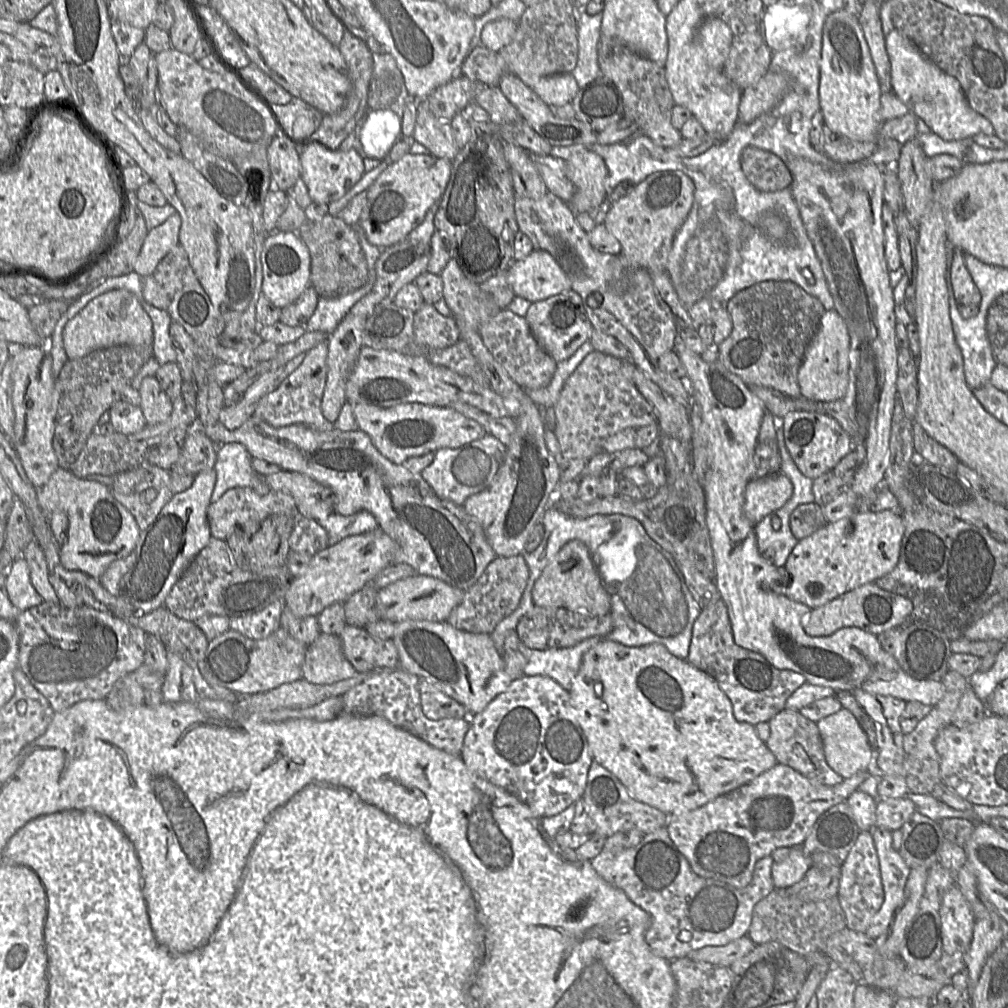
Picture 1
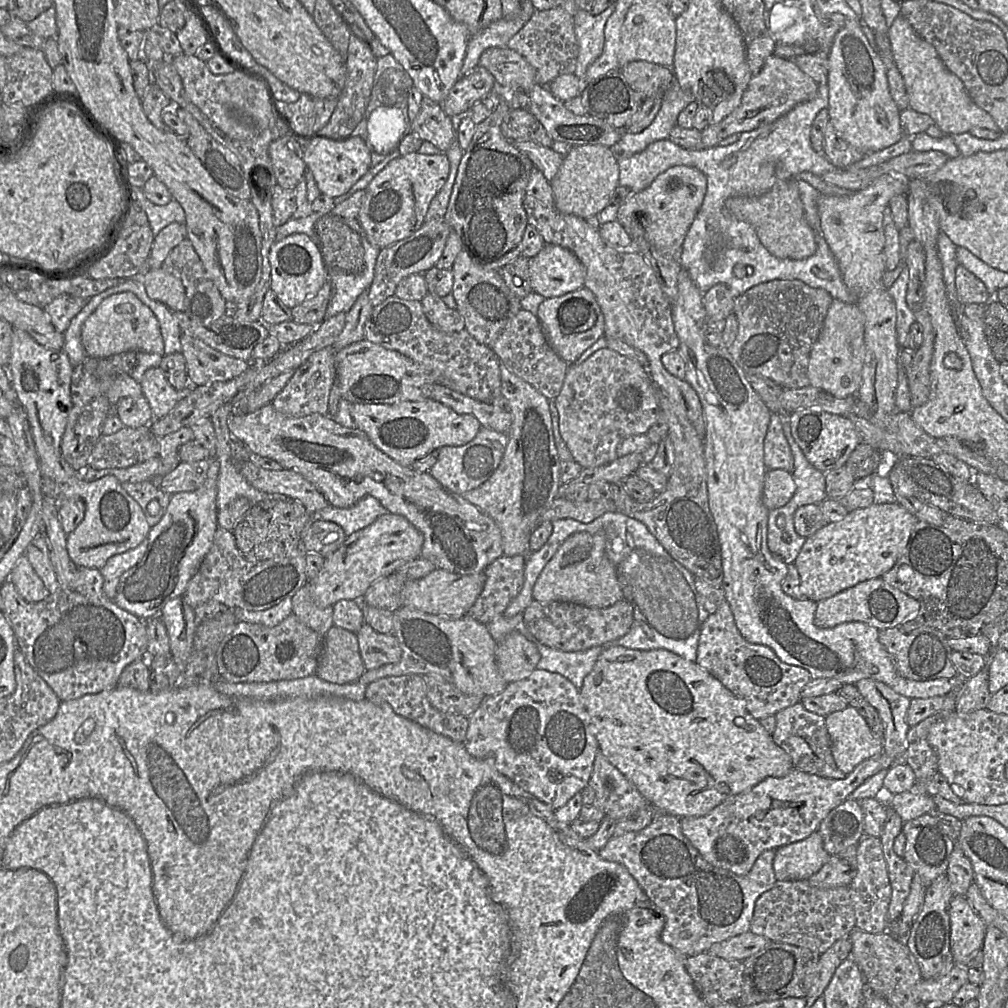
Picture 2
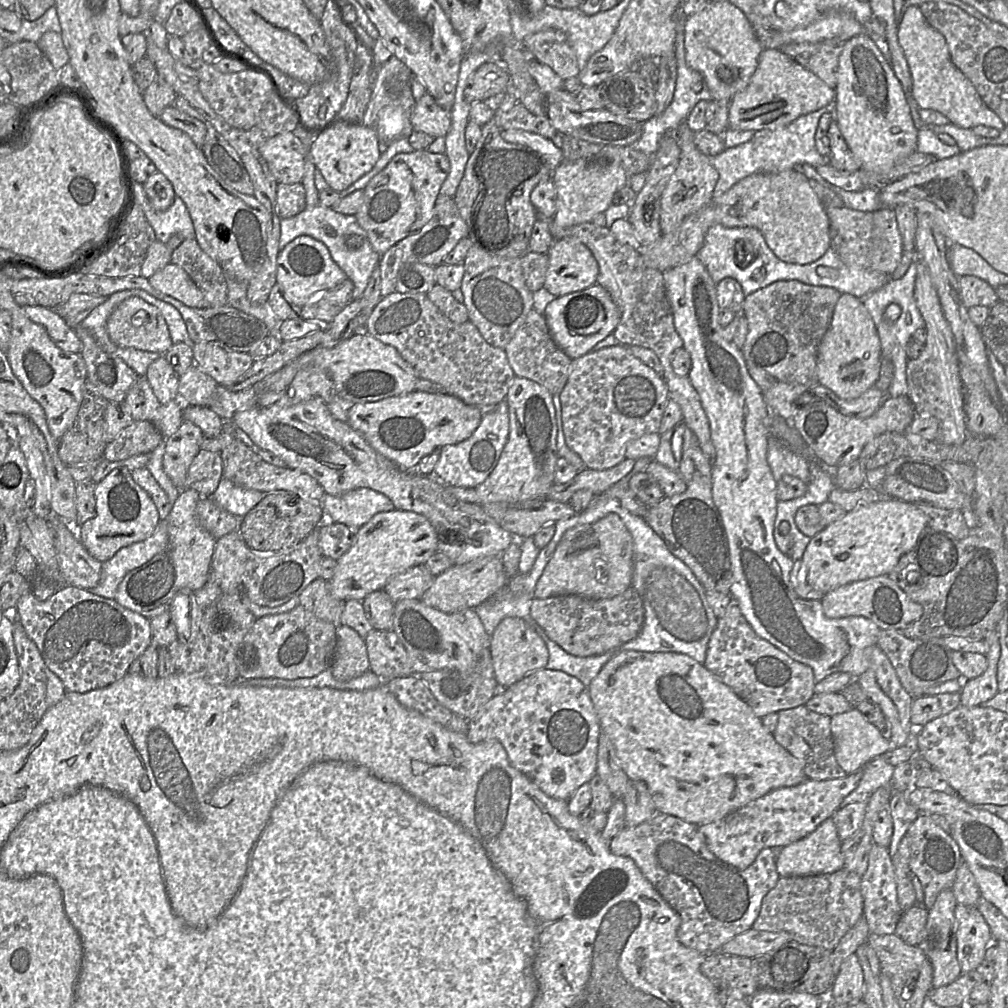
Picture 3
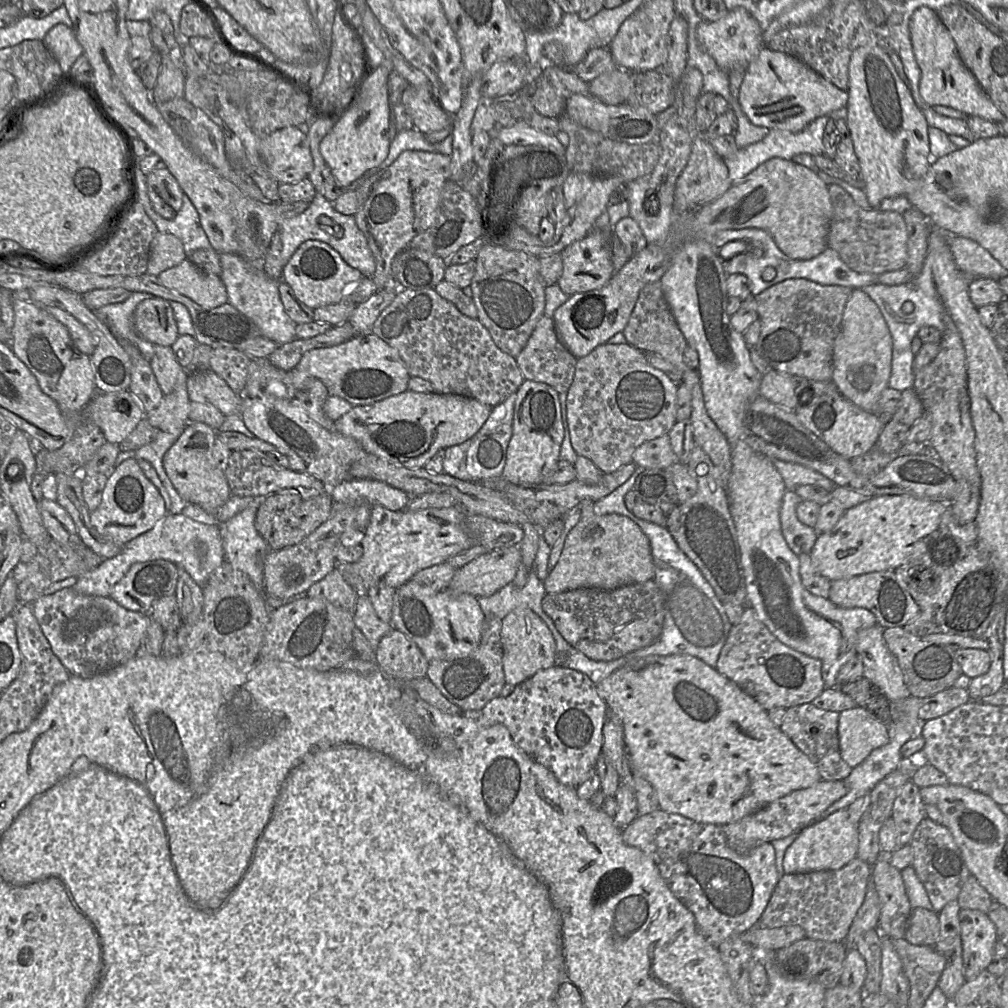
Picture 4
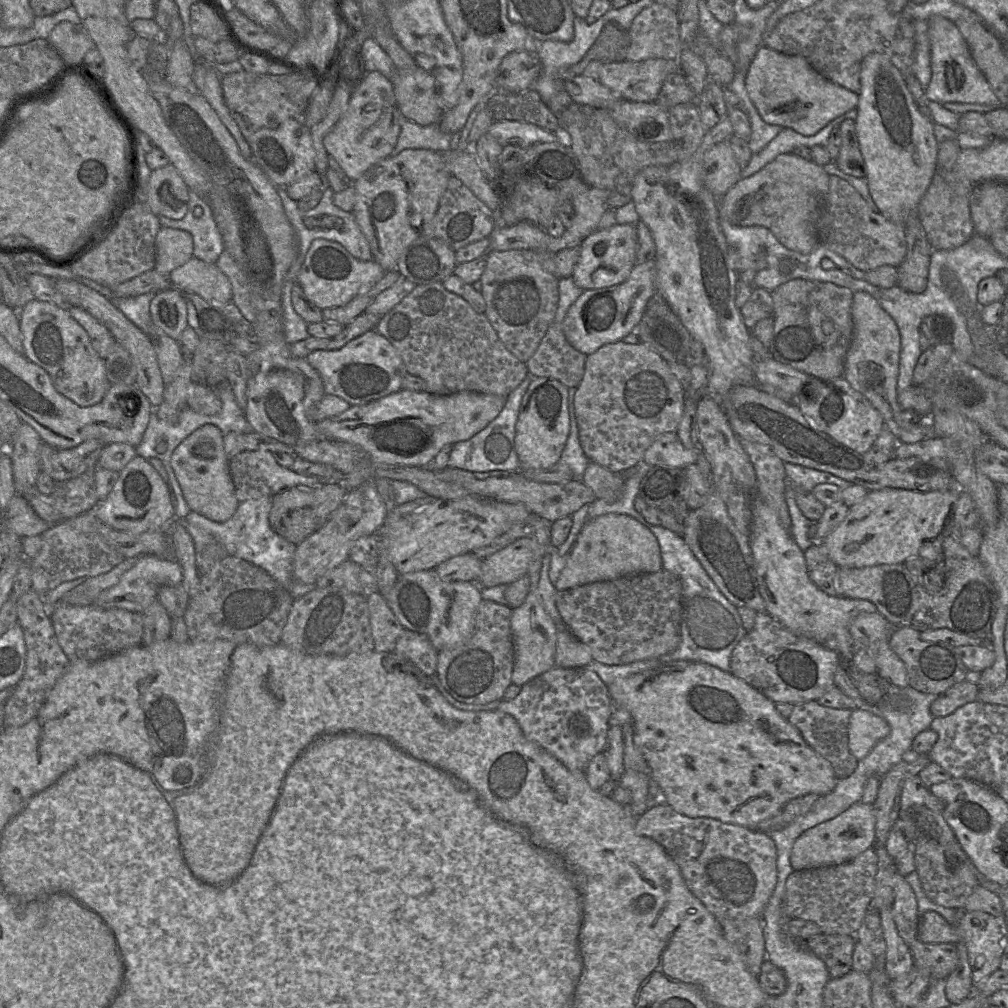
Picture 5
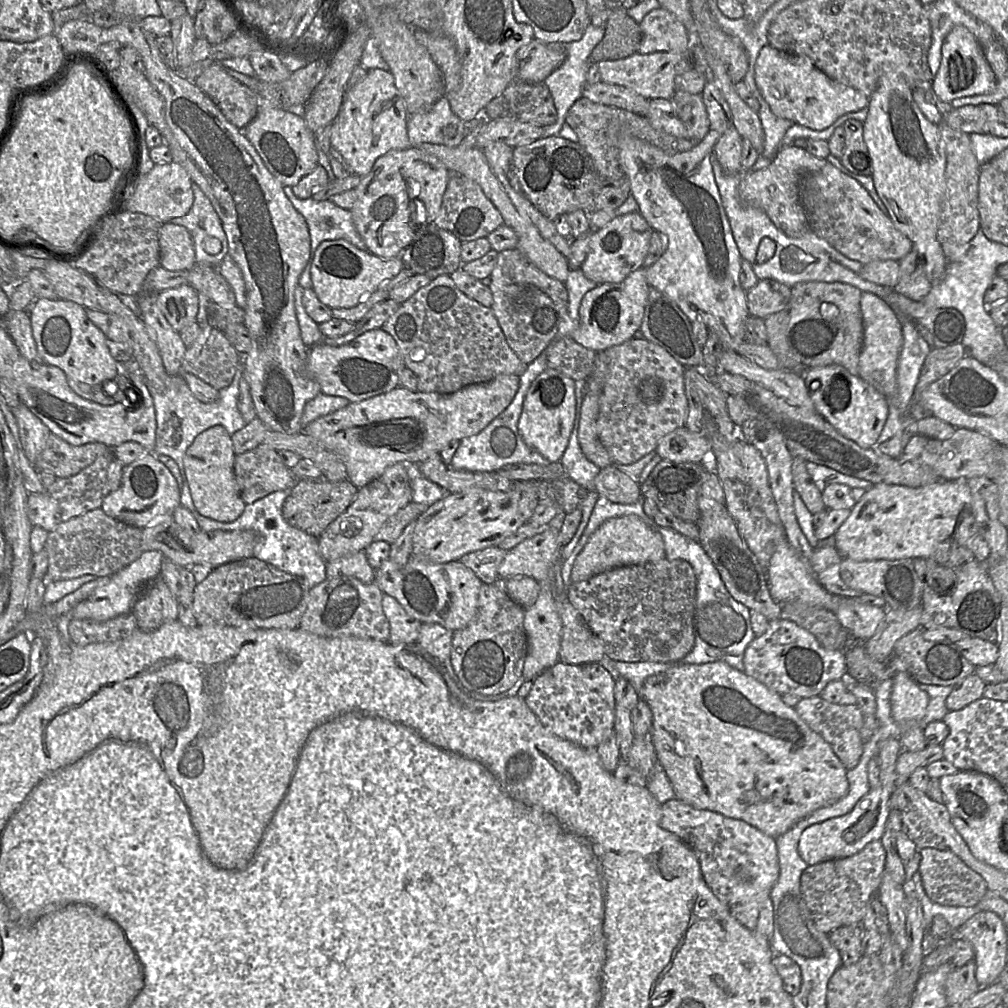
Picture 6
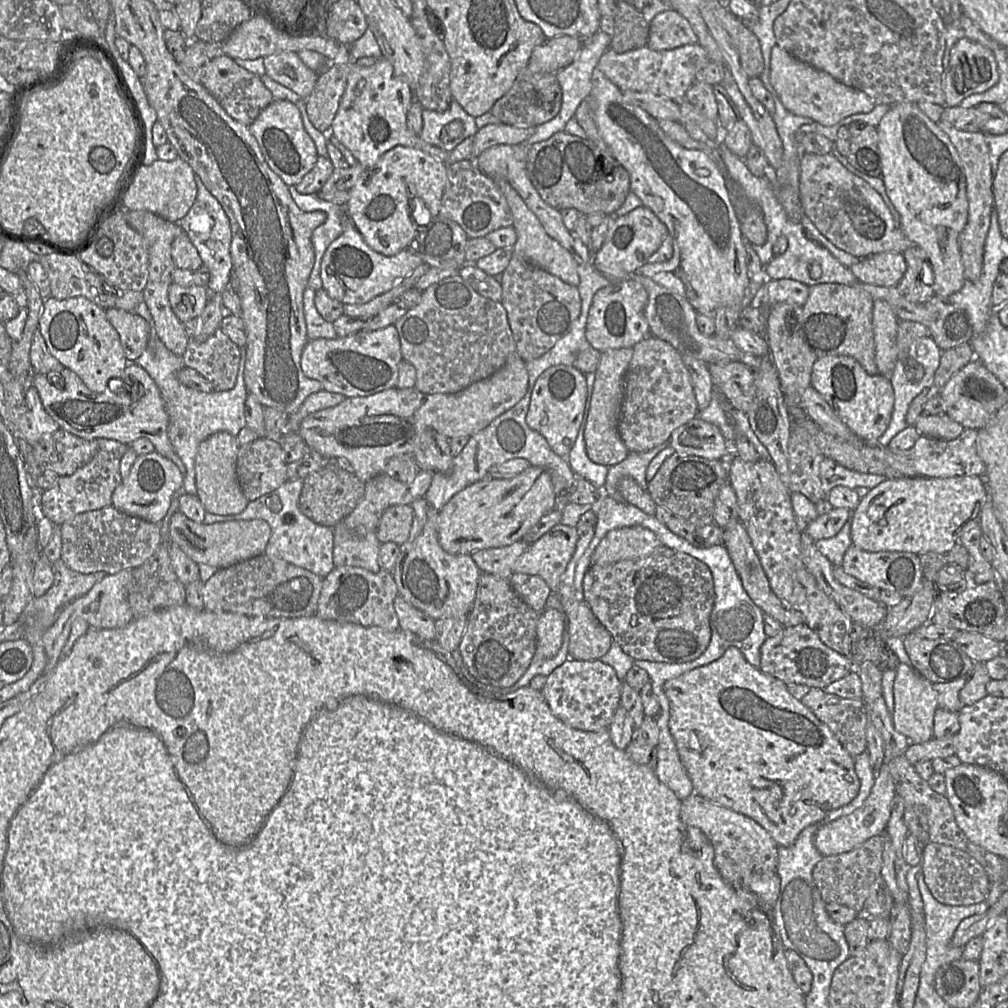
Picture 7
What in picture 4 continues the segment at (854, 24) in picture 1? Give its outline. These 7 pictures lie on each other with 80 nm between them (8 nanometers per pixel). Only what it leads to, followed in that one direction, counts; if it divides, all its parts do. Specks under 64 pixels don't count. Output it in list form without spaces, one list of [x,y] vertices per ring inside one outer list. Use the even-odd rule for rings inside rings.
[[[862,46],[854,50],[849,62],[846,123],[860,163],[860,179],[871,209],[879,209],[886,198],[905,196],[921,185],[933,158],[930,155],[929,125],[901,80],[889,56],[877,46]]]

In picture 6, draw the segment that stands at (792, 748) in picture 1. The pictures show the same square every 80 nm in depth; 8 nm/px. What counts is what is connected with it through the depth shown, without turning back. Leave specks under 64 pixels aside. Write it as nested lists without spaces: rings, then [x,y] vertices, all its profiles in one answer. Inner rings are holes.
[[[814,696],[800,699],[794,709],[808,727],[831,746],[848,771],[858,764],[865,742],[861,737],[864,715],[857,704],[838,705],[827,702],[820,696]]]

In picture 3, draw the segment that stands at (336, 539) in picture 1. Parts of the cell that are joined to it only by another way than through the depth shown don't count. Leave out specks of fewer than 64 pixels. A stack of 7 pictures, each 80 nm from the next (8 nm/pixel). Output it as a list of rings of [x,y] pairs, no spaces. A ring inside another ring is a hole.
[[[358,488],[340,495],[326,494],[323,499],[323,524],[341,523],[356,532],[377,513],[394,510],[394,504],[386,495],[370,488]]]

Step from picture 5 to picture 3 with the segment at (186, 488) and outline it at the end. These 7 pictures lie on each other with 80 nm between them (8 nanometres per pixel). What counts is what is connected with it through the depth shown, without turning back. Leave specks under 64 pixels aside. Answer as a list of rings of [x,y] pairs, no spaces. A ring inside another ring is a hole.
[[[184,421],[172,436],[165,438],[163,470],[172,484],[182,490],[188,469],[201,451],[204,435],[199,427]]]

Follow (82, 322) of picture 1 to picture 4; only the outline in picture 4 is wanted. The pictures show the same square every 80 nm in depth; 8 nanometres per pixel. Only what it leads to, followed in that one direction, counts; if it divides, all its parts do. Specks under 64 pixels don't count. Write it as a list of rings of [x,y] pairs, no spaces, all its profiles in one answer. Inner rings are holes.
[[[161,298],[140,302],[132,325],[139,337],[154,345],[171,347],[179,337],[173,310],[169,302]]]

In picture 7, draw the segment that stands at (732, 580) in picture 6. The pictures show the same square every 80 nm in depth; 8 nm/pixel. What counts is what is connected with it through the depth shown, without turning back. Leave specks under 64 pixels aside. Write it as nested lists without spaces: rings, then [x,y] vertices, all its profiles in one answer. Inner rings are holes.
[[[739,521],[735,524],[730,524],[724,528],[723,544],[727,549],[729,556],[734,564],[734,567],[741,579],[743,588],[751,598],[751,600],[768,616],[773,617],[776,621],[781,623],[783,627],[797,626],[804,624],[803,614],[791,608],[780,600],[771,590],[768,579],[761,566],[760,560],[751,544],[749,535],[745,527]]]

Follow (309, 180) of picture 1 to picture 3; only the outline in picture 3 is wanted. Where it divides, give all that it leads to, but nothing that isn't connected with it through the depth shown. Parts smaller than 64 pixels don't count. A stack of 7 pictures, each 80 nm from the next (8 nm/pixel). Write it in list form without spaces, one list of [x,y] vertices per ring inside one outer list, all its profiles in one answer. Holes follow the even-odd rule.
[[[335,121],[321,130],[309,148],[308,160],[320,171],[326,183],[341,193],[367,174],[381,157],[384,148],[372,126]]]

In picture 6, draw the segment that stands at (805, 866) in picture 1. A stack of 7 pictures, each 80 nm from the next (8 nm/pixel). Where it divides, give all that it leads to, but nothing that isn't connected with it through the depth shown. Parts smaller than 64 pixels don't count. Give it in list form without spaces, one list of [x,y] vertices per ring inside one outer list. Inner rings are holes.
[[[888,738],[879,744],[879,783],[862,797],[847,814],[814,824],[803,831],[798,843],[801,858],[809,865],[850,857],[867,844],[880,840],[890,812],[890,799],[896,789],[896,763],[902,751],[900,738]]]

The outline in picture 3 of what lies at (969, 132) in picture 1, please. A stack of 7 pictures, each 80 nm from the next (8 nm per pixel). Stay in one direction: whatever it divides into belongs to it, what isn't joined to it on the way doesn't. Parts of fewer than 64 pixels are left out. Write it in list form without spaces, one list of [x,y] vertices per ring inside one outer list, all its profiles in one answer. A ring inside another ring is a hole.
[[[919,6],[904,11],[897,26],[897,39],[910,71],[912,96],[920,109],[938,111],[961,128],[984,125],[1001,131],[1006,127],[983,102],[970,80],[952,63],[945,38],[927,23]]]

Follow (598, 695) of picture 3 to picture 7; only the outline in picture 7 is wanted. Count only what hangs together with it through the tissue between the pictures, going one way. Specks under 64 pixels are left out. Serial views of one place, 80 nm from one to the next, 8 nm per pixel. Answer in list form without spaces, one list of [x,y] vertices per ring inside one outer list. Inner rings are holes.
[[[730,647],[719,659],[666,681],[663,690],[670,706],[669,729],[680,760],[692,781],[694,793],[753,819],[769,833],[778,846],[791,846],[806,827],[820,823],[830,811],[847,805],[857,796],[860,781],[855,773],[855,758],[842,747],[826,724],[788,692],[784,682],[752,666],[738,648]]]

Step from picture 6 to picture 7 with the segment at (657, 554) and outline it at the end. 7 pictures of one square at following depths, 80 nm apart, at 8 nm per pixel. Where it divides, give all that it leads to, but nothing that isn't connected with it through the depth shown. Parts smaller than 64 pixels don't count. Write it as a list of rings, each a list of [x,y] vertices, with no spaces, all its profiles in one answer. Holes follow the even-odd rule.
[[[623,527],[609,531],[596,547],[591,565],[604,566],[622,560],[637,560],[652,554],[661,541],[651,530]]]

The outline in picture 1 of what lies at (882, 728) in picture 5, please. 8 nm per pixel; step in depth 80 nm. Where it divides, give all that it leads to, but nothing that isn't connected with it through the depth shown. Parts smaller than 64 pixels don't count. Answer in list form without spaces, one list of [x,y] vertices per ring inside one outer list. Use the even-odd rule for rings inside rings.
[[[842,708],[816,724],[823,742],[826,762],[832,770],[843,779],[848,779],[859,771],[871,770],[875,753],[868,743],[865,732],[851,712]]]

